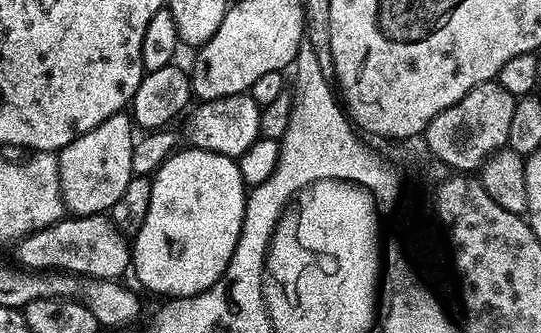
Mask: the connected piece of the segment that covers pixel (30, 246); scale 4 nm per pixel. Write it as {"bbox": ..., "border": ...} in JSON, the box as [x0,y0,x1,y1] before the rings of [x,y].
{"bbox":[17,216,132,279],"border":[[[71,216],[44,229],[35,229],[17,242],[18,257],[30,271],[61,271],[79,277],[104,277],[118,279],[132,265],[132,249],[121,232],[102,221],[101,216]]]}

